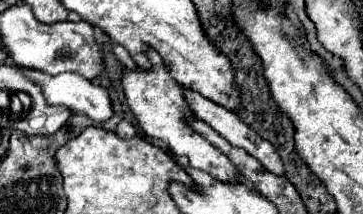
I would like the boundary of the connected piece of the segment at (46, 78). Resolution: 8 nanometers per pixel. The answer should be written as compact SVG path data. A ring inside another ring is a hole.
M18 67L18 69L22 71L24 77L34 81L42 89L46 103L64 105L74 113L88 115L96 123L104 123L112 117L110 97L106 89L102 89L100 85L84 77L78 77L74 73L62 73L52 77L42 71L26 69L26 67Z

